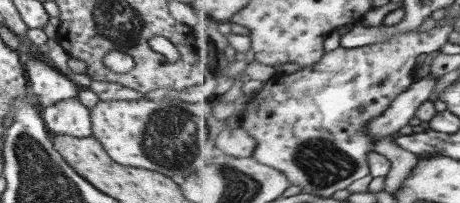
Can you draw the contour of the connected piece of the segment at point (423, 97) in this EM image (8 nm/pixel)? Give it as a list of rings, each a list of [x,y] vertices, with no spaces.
[[[428,74],[418,82],[413,82],[405,93],[399,94],[390,109],[369,124],[369,135],[373,142],[391,137],[394,132],[402,132],[410,124],[410,120],[417,116],[418,108],[430,101],[438,81],[436,77]]]

